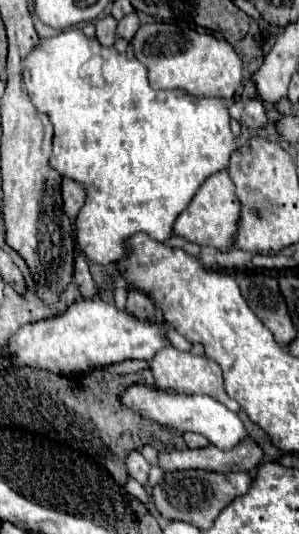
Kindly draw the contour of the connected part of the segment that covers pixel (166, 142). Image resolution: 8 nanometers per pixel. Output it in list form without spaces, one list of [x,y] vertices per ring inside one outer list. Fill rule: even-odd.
[[[74,27],[74,29],[66,29],[54,37],[48,39],[40,39],[40,43],[26,55],[24,59],[24,83],[28,87],[28,95],[30,101],[36,105],[36,109],[40,109],[42,113],[46,113],[54,125],[54,137],[52,137],[52,155],[50,155],[50,165],[52,169],[56,169],[62,177],[74,179],[78,183],[82,183],[82,187],[86,189],[86,203],[80,209],[78,217],[76,217],[76,241],[80,245],[80,249],[86,253],[88,259],[100,263],[100,265],[112,265],[114,261],[122,259],[122,255],[126,255],[128,251],[124,251],[122,243],[124,239],[128,239],[134,233],[148,233],[154,241],[168,241],[172,235],[172,225],[176,221],[176,217],[188,207],[188,203],[192,201],[192,197],[196,195],[198,187],[214,173],[222,171],[228,167],[228,159],[230,153],[236,149],[234,143],[234,135],[230,131],[230,117],[228,117],[228,109],[232,103],[236,103],[240,99],[240,95],[234,95],[230,99],[224,97],[194,97],[190,93],[186,93],[184,89],[172,89],[172,91],[156,91],[148,85],[148,69],[136,61],[126,57],[126,53],[116,51],[116,47],[104,47],[98,43],[96,37],[86,37],[82,33],[82,29]],[[94,119],[100,119],[100,127],[94,123]]]

